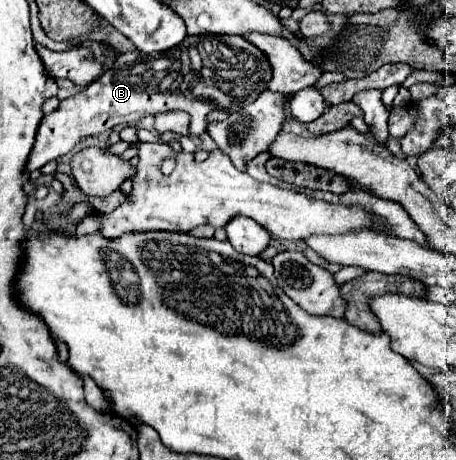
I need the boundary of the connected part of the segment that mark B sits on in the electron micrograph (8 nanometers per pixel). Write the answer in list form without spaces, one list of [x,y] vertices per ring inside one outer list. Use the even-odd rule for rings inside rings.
[[[139,51],[123,53],[115,59],[113,67],[109,71],[105,71],[97,81],[93,81],[83,93],[63,99],[55,113],[49,113],[41,119],[41,125],[37,129],[35,147],[27,161],[27,169],[31,169],[31,171],[41,169],[51,159],[57,159],[57,157],[69,153],[83,137],[99,135],[103,131],[113,129],[115,125],[127,125],[127,123],[139,121],[145,115],[157,115],[157,113],[167,113],[167,111],[185,111],[191,115],[189,133],[203,135],[207,129],[209,113],[199,113],[199,103],[207,103],[209,111],[217,109],[217,103],[213,99],[187,97],[179,91],[153,93],[153,91],[149,91],[149,85],[147,85],[147,69],[149,69],[149,55],[143,55]]]

